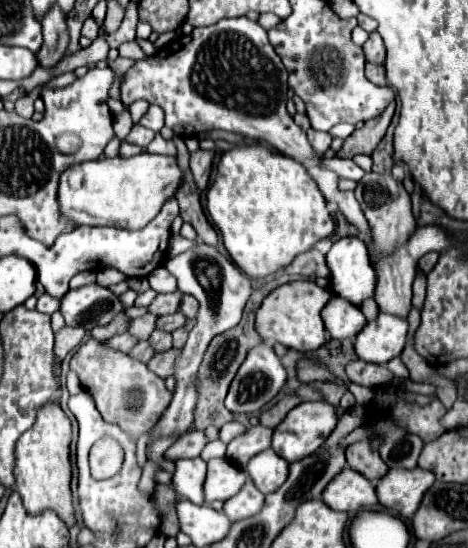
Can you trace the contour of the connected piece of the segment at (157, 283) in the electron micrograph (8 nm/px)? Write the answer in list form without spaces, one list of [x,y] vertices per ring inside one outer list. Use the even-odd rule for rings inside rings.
[[[164,266],[154,270],[154,274],[148,276],[148,282],[150,282],[150,288],[156,292],[176,292],[178,290],[176,278]]]

